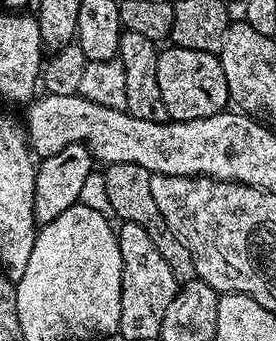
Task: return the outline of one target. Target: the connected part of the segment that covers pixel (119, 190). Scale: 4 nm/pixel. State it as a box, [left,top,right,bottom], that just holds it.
[104,163,197,283]

